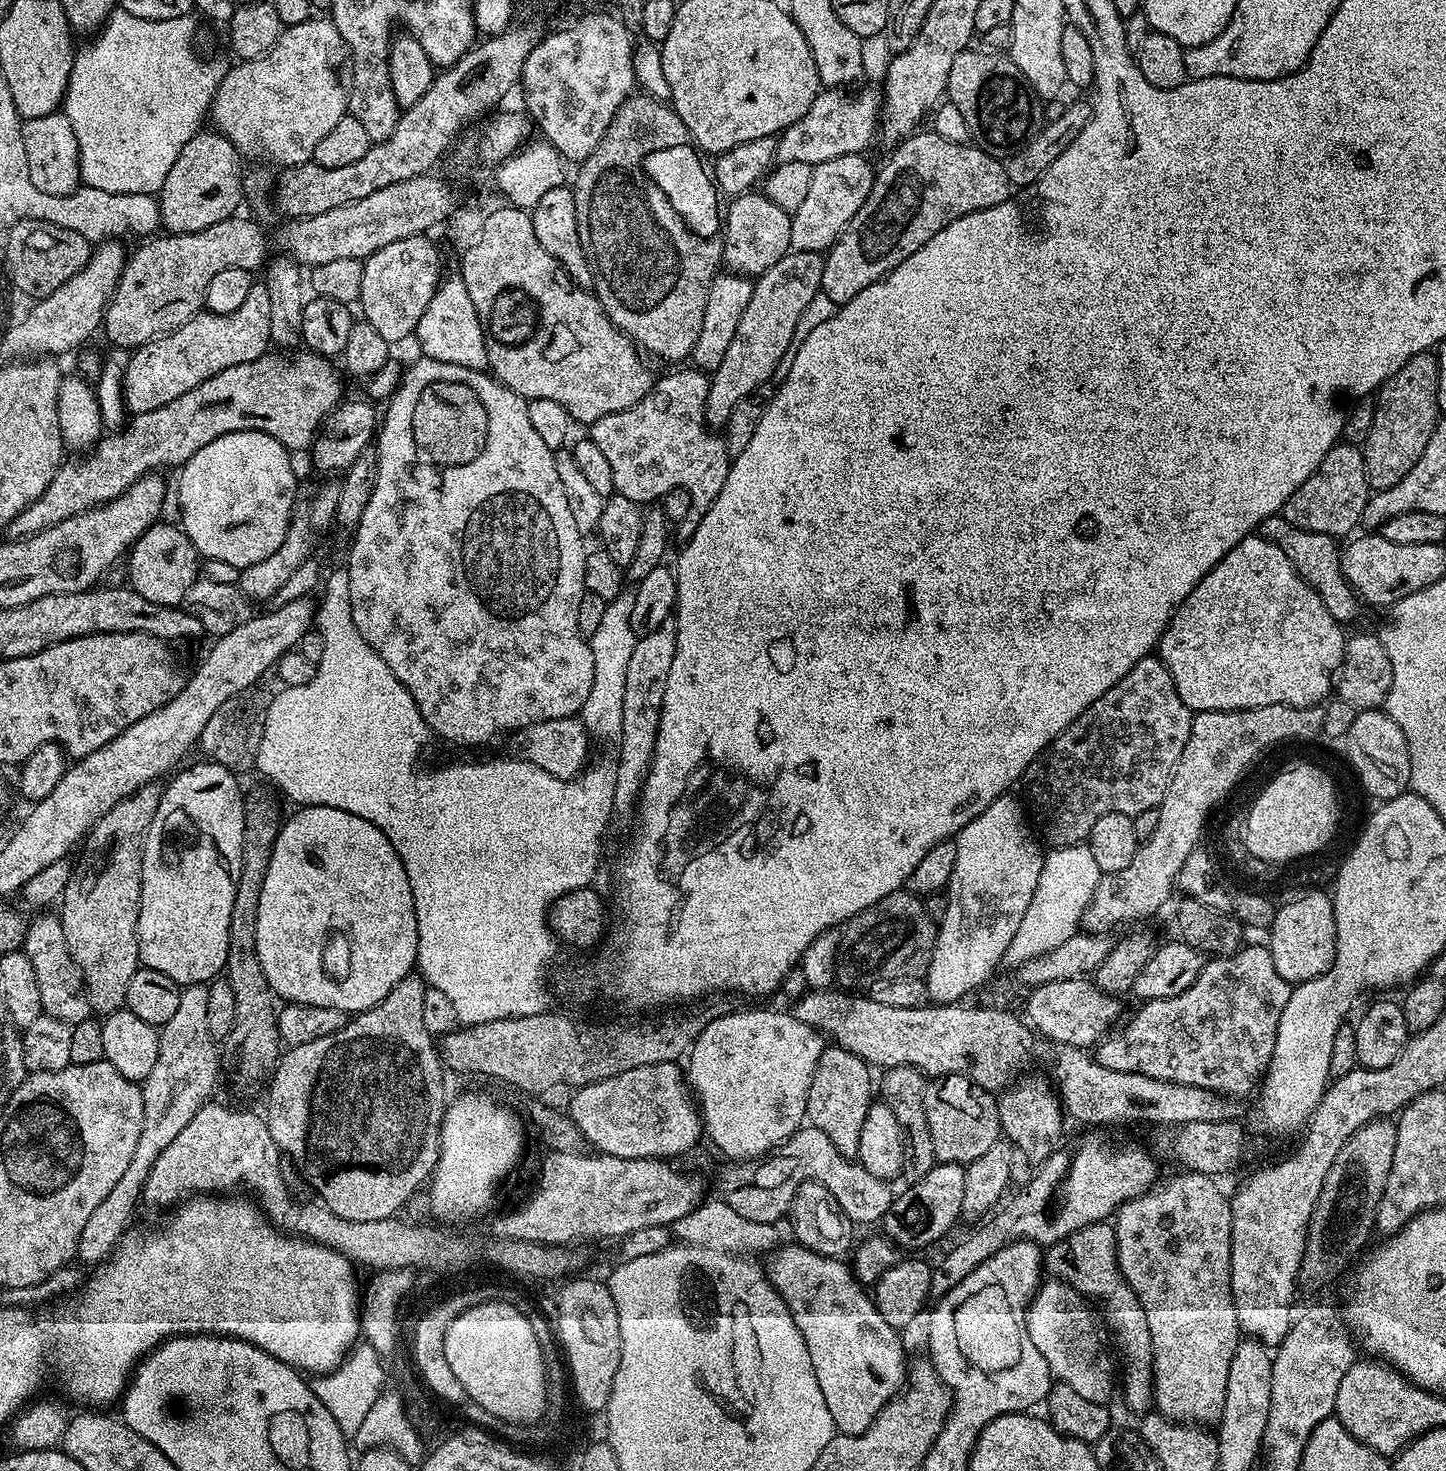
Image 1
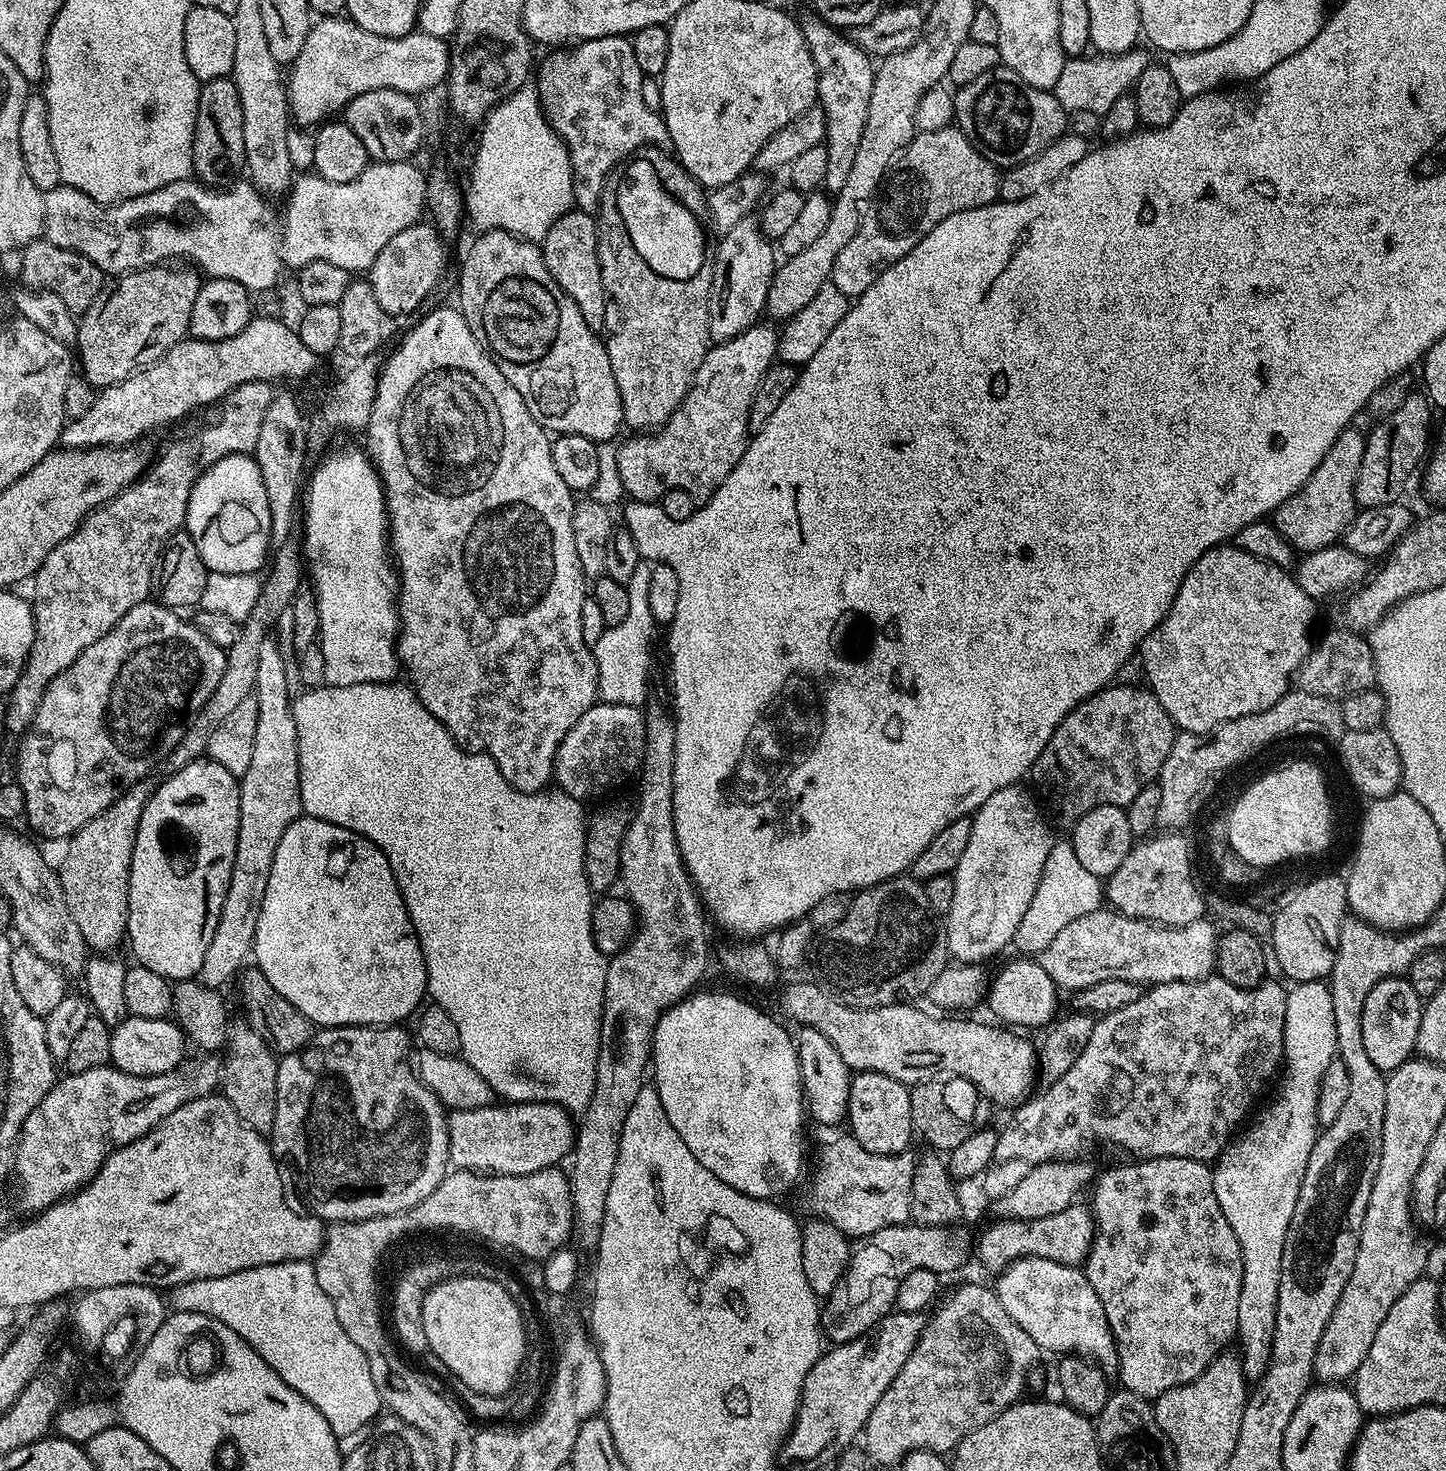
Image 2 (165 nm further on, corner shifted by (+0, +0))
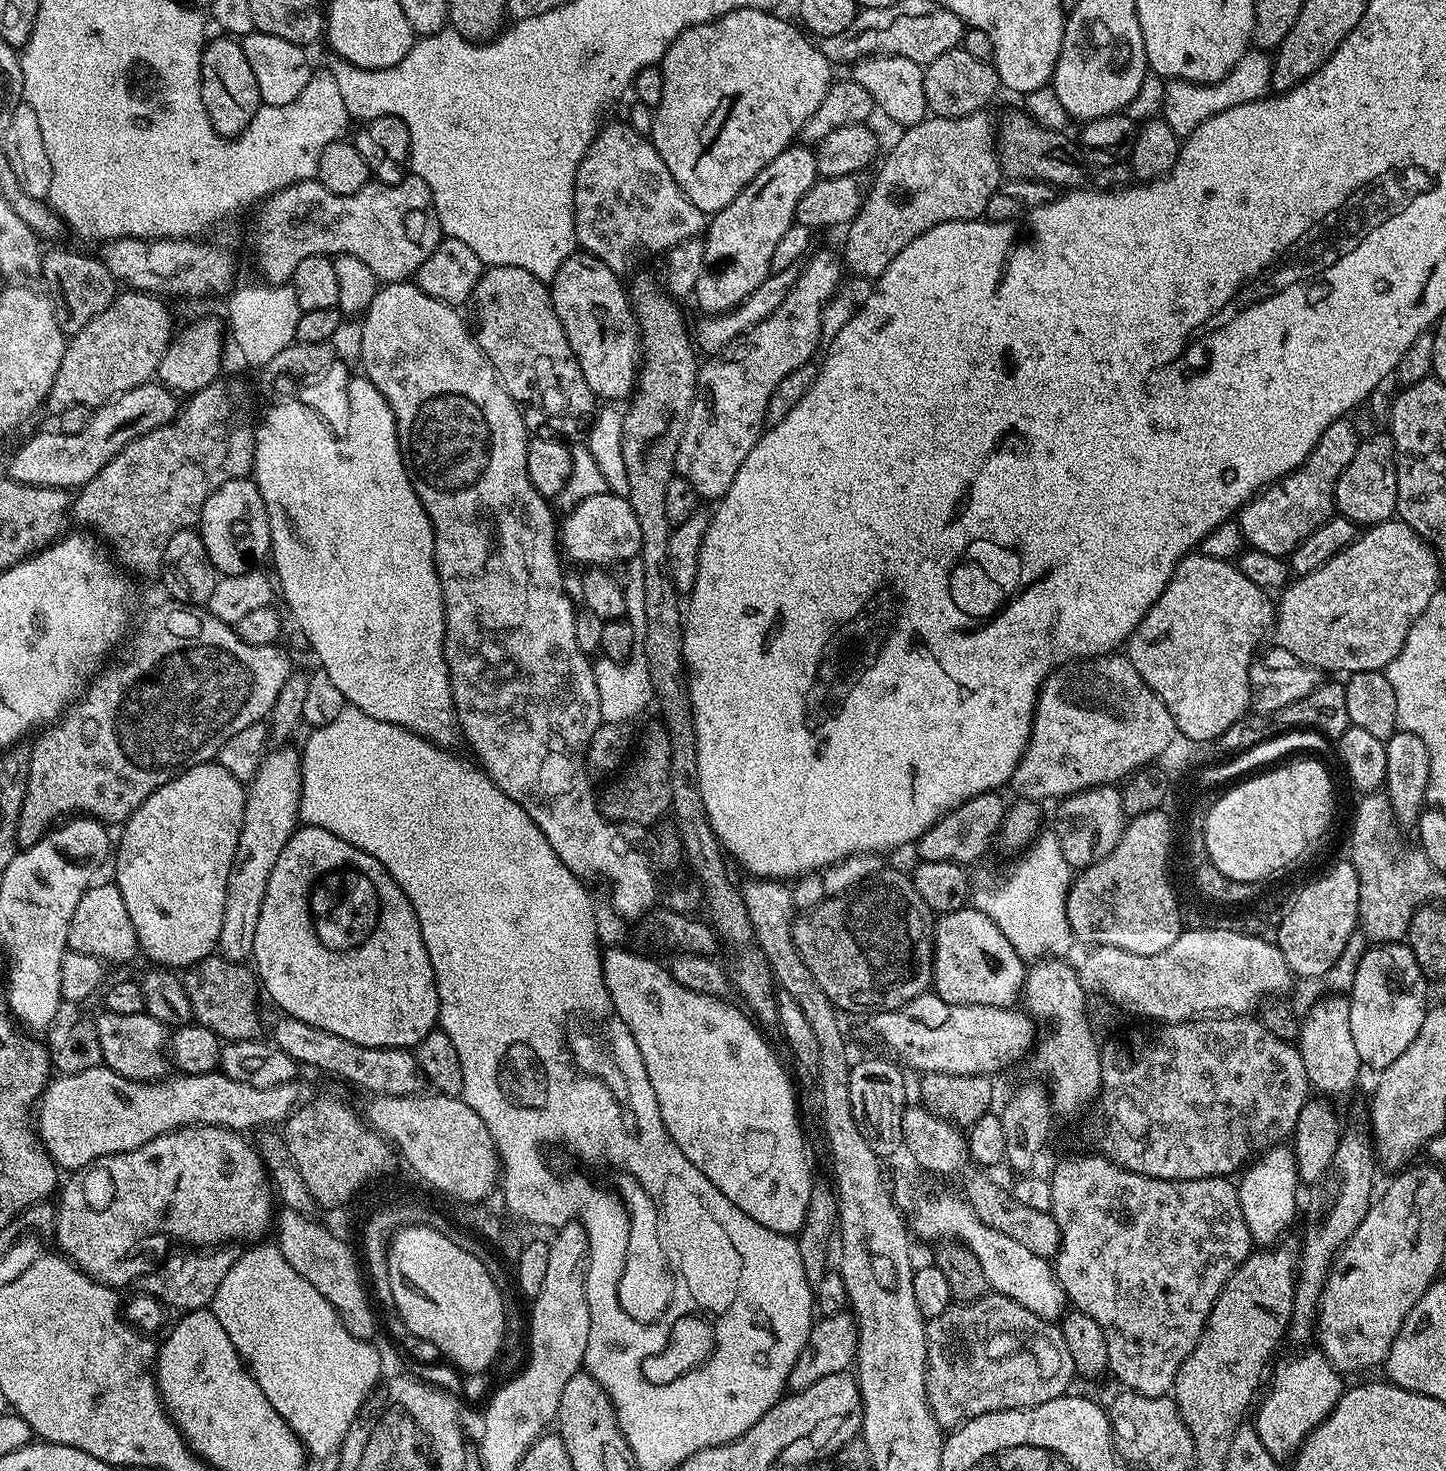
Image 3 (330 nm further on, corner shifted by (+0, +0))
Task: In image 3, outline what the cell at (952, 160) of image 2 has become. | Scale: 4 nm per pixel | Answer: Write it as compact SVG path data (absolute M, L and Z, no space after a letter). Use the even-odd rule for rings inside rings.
M981 110L958 118L932 116L901 131L904 133L889 150L872 189L867 189L859 214L847 225L848 237L844 240L844 252L842 251L847 271L849 268L860 276L879 278L886 266L890 266L890 262L894 262L894 258L898 258L898 254L902 254L902 250L906 250L906 246L910 246L910 242L914 242L914 238L918 238L926 230L942 222L978 220L984 216L990 194L994 194L994 190L1002 182L1000 158L996 154L994 120L988 114Z

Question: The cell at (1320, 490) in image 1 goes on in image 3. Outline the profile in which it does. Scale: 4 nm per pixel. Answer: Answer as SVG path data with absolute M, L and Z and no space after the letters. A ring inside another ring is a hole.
M1345 418L1326 426L1322 438L1318 438L1314 450L1306 458L1306 462L1301 468L1296 468L1289 476L1283 476L1281 480L1276 480L1267 488L1257 492L1240 509L1238 513L1240 529L1248 548L1257 548L1259 552L1287 558L1303 540L1310 538L1310 534L1314 534L1314 530L1318 530L1318 526L1322 526L1336 512L1336 483L1342 470L1346 470L1346 466L1350 466L1350 458L1354 458L1361 442L1361 437L1356 436L1356 428L1350 421L1351 419Z

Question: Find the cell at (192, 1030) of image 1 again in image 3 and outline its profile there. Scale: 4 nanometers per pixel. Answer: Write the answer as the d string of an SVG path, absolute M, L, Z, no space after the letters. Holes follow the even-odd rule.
M276 746L265 755L258 774L247 785L244 798L244 821L238 838L238 850L230 870L226 886L226 906L222 914L222 930L218 945L219 955L225 960L244 962L254 950L254 933L258 931L258 914L262 914L262 902L266 898L266 886L270 886L270 874L282 854L282 846L296 833L300 819L300 799L302 798L302 756L299 751L288 746Z

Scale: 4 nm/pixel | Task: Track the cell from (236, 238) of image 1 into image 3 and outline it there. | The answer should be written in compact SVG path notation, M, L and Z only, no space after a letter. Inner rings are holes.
M124 290L112 299L110 306L98 314L98 318L90 318L82 330L78 330L64 346L64 357L58 366L58 374L54 378L54 386L50 386L46 408L52 414L59 414L75 404L81 404L93 410L101 408L126 390L134 390L139 384L149 383L158 370L158 362L162 362L162 354L166 354L168 345L174 335L172 316L163 304L159 295L139 290Z

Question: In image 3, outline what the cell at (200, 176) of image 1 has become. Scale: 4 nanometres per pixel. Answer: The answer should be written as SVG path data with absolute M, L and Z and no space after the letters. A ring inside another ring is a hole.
M227 34L217 35L217 40L209 39L200 53L200 89L206 114L220 136L238 138L250 126L256 112L262 107L259 84L250 63L243 53L239 39Z

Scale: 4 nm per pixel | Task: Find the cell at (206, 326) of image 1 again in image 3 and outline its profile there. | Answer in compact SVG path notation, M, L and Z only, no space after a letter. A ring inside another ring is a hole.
M159 382L139 384L134 390L126 390L101 408L95 409L86 422L86 430L78 434L66 434L59 430L40 432L32 436L12 456L7 475L20 484L33 484L43 488L79 490L83 488L106 462L110 462L124 447L150 430L166 426L178 411L177 393L169 392Z

